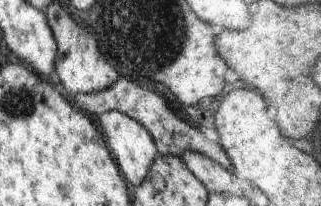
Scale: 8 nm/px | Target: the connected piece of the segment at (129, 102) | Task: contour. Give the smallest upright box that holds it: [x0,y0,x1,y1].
[68,78,234,173]

